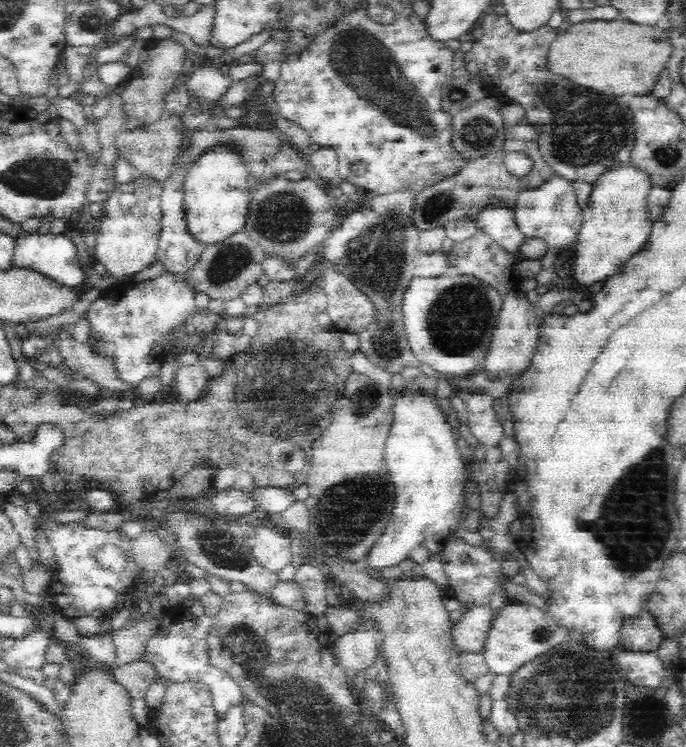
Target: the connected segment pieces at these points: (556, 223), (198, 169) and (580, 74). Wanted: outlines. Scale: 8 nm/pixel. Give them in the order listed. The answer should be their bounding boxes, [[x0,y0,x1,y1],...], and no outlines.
[[513,176,583,254],[184,149,251,246],[546,19,670,96]]

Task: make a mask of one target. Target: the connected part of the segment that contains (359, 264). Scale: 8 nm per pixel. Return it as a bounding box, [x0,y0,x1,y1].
[323,187,450,374]

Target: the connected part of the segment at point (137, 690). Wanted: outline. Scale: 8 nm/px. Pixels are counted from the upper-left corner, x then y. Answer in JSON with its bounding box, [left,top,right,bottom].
[107,659,157,700]

